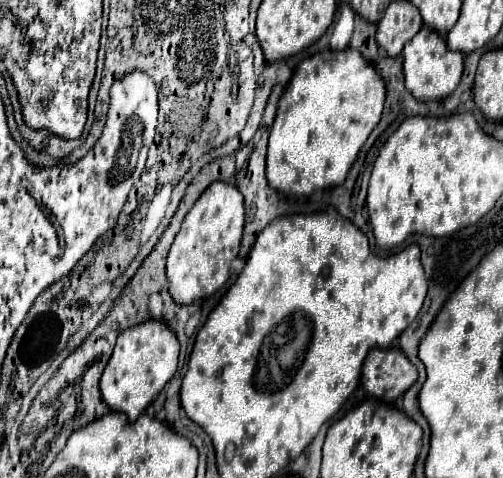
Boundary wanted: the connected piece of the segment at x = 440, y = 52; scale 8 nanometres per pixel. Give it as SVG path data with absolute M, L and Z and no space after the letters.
M423 26L423 30L419 30L419 34L415 34L411 42L407 42L403 58L405 58L403 62L405 88L417 100L443 100L455 90L463 74L463 54L449 50L445 38L437 30L431 30L427 26Z

